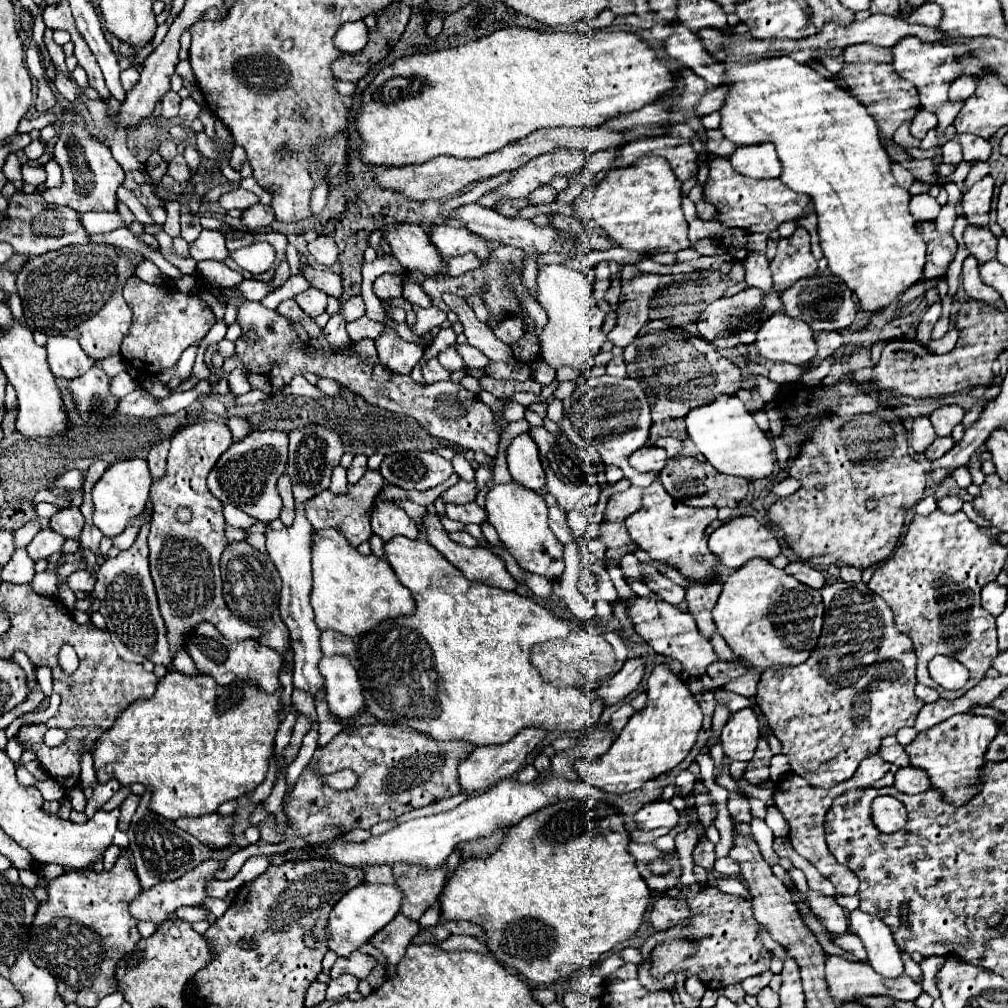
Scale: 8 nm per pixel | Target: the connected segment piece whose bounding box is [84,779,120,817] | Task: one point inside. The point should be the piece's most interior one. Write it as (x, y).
(103, 791)

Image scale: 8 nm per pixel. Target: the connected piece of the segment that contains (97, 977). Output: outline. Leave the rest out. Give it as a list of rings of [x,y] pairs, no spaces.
[[[118,857],[112,871],[96,873],[92,869],[78,869],[78,871],[66,871],[64,875],[56,877],[48,885],[48,903],[40,903],[40,909],[32,923],[32,935],[30,935],[30,955],[32,961],[44,969],[48,969],[58,979],[58,993],[64,995],[66,1003],[78,1003],[80,1007],[96,1007],[98,1001],[110,993],[114,993],[116,987],[116,965],[118,961],[132,953],[136,943],[142,939],[136,929],[136,919],[130,915],[128,905],[142,893],[140,881],[128,861],[128,857]]]

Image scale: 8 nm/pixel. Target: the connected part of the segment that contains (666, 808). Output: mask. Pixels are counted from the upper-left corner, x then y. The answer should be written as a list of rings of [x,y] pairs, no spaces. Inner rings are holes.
[[[652,801],[634,815],[634,823],[642,831],[650,831],[656,827],[674,829],[678,827],[678,821],[680,821],[680,811],[676,811],[668,801]]]

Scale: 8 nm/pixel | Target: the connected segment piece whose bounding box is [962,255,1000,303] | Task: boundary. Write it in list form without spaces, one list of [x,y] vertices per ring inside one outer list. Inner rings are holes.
[[[968,255],[964,259],[964,265],[962,265],[962,281],[964,281],[966,293],[972,299],[978,299],[978,301],[984,301],[984,303],[996,303],[1000,299],[1000,295],[992,287],[988,287],[986,283],[982,283],[982,279],[978,275],[978,261],[972,255]]]

